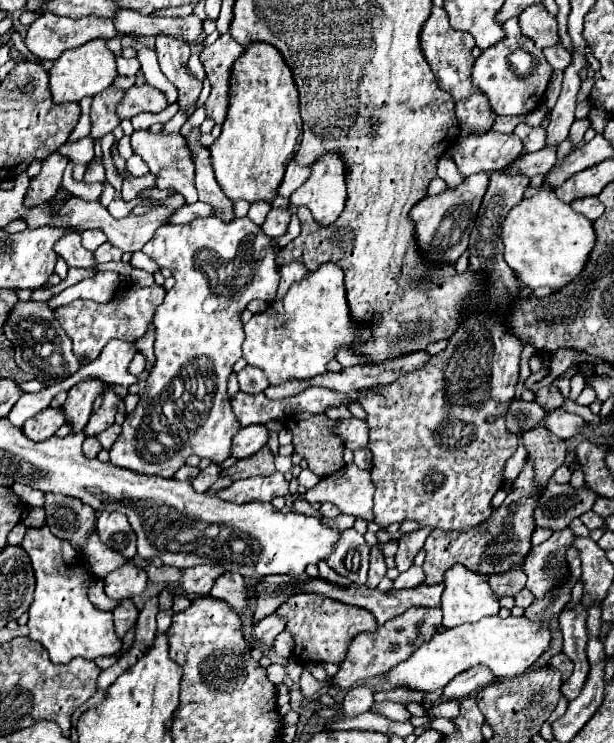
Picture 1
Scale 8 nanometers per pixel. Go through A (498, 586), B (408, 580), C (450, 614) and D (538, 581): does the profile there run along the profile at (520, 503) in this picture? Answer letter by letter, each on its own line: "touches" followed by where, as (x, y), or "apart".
A: touches (508, 570)
B: touches (424, 574)
C: touches (466, 569)
D: touches (526, 556)

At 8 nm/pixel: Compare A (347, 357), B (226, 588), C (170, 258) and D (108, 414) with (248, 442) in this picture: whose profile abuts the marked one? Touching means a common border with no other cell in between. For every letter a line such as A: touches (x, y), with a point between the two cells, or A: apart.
A: apart
B: apart
C: touches (232, 440)
D: apart

